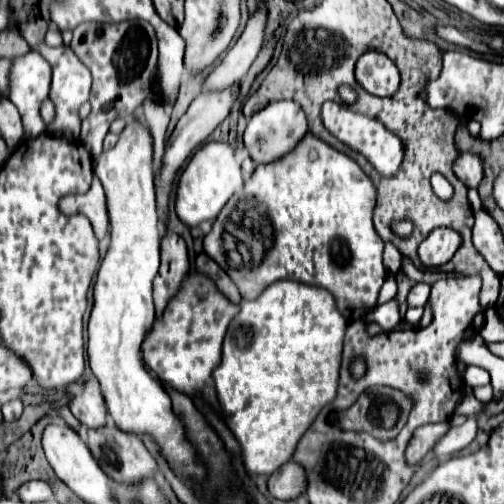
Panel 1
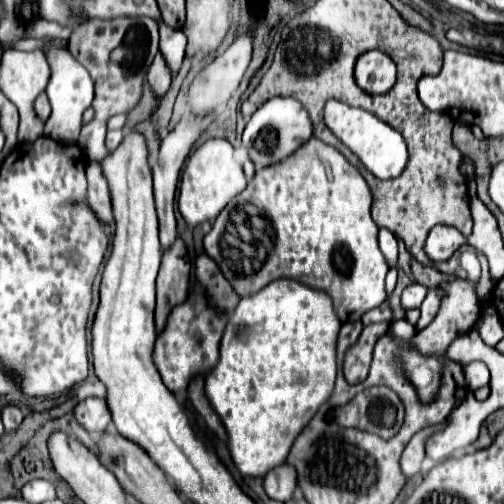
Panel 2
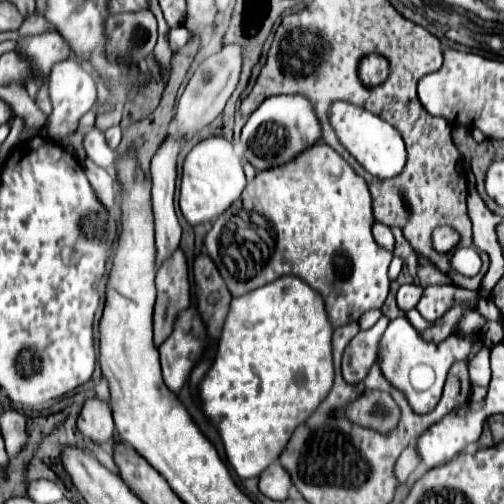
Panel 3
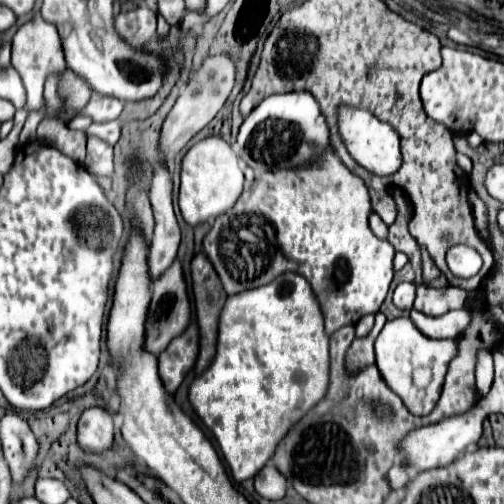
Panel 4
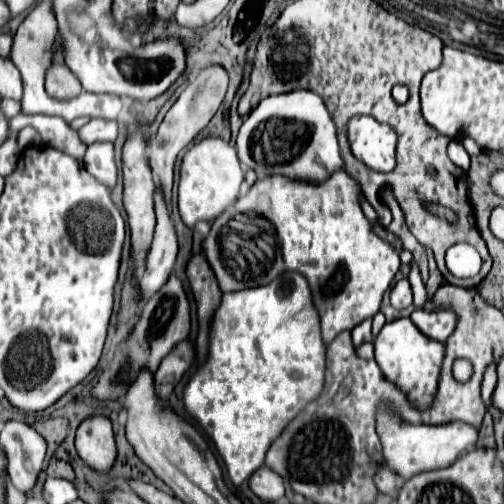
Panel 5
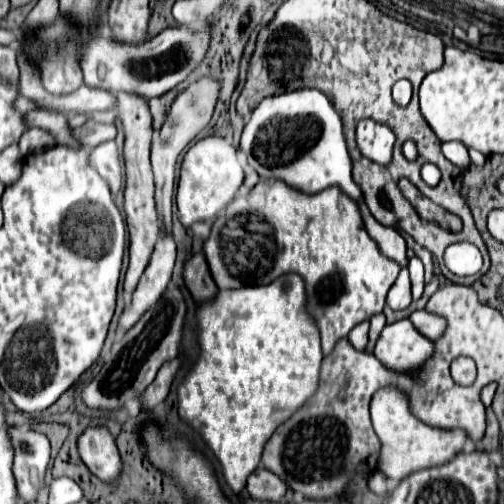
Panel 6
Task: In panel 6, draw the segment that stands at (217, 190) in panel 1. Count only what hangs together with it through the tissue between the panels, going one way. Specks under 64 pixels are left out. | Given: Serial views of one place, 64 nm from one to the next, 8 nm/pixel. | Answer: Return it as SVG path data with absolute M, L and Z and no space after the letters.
M208 136L198 140L182 160L180 182L178 182L178 218L190 228L198 220L214 220L218 212L222 212L236 196L240 184L244 180L244 170L238 160L236 148L220 136Z

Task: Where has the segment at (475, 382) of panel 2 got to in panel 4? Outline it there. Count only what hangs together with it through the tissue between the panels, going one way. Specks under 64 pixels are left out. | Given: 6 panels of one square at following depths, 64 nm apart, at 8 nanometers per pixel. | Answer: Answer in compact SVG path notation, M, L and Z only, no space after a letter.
M490 351L479 352L476 362L476 388L480 396L486 396L494 380L494 363Z

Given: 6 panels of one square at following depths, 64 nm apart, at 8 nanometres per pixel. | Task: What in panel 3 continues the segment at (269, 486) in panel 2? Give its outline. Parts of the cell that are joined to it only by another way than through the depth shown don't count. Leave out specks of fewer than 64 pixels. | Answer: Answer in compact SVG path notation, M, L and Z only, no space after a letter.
M278 462L268 466L260 476L260 492L272 500L286 500L290 486L292 486L292 478Z

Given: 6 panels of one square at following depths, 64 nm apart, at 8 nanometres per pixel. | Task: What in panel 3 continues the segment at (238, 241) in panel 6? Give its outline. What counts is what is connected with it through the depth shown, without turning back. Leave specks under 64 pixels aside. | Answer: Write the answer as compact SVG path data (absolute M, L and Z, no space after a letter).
M314 144L308 152L302 152L284 166L258 172L244 188L240 200L218 216L204 238L204 248L218 266L232 296L242 296L260 288L272 282L274 276L300 276L308 286L322 294L328 304L328 316L336 328L384 304L390 290L388 266L392 254L380 248L372 236L374 216L368 184L330 146Z

